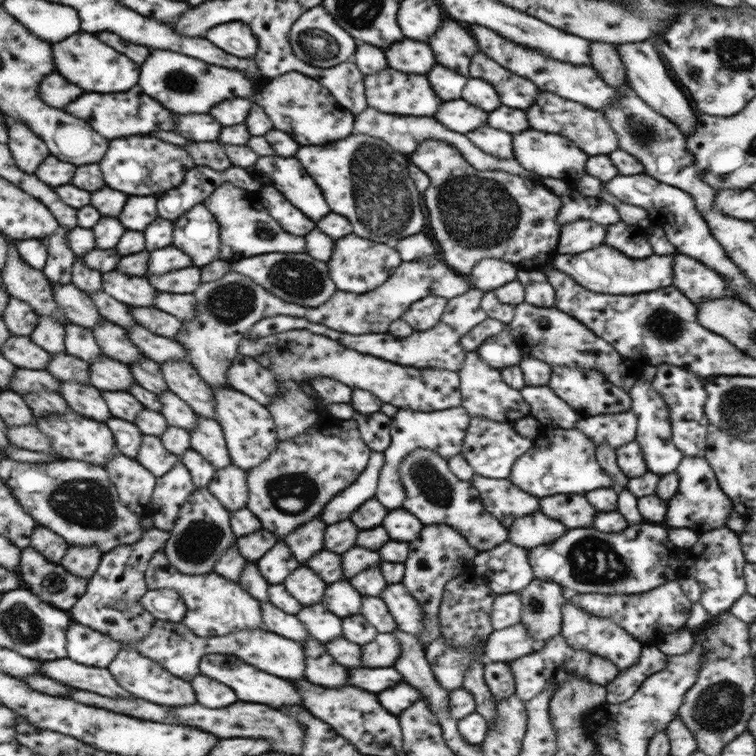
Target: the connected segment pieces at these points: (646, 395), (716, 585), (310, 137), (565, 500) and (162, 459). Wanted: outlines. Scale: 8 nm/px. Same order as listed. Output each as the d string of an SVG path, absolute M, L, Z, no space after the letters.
M643 378L637 379L627 393L631 396L631 410L637 416L635 441L640 445L647 469L658 477L674 473L683 454L672 442L671 422L664 399L657 390L653 389L651 380L643 380Z
M728 527L709 530L699 536L691 548L684 550L683 573L692 575L701 588L700 604L712 617L729 611L732 605L746 593L743 568L746 564L739 536Z
M293 71L269 79L266 83L262 82L253 98L252 102L259 104L264 109L274 129L286 132L301 146L332 143L354 134L352 112L344 108L316 79L298 72Z
M558 494L540 500L540 510L548 518L560 520L566 528L588 528L594 522L596 510L580 494Z
M142 435L136 459L142 466L153 471L154 476L162 477L180 461L180 456L172 454L156 435Z

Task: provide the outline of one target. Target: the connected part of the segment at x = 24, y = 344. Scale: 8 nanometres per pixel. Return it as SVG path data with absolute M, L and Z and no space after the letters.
M10 335L2 345L1 355L21 369L44 370L51 354L29 336Z

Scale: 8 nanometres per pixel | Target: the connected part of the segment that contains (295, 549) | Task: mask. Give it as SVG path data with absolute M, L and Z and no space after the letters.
M314 518L298 526L298 530L286 534L283 542L290 548L298 563L305 565L314 554L326 550L324 549L326 526L319 518Z

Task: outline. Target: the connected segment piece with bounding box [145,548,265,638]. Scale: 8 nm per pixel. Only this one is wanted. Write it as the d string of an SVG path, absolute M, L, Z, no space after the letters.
M165 548L158 550L150 558L145 570L145 581L148 590L173 588L181 594L188 607L187 614L181 622L190 629L190 632L196 636L208 638L265 629L259 600L246 592L238 582L228 580L214 570L197 575L179 571L169 562L169 558L166 558L164 550Z

